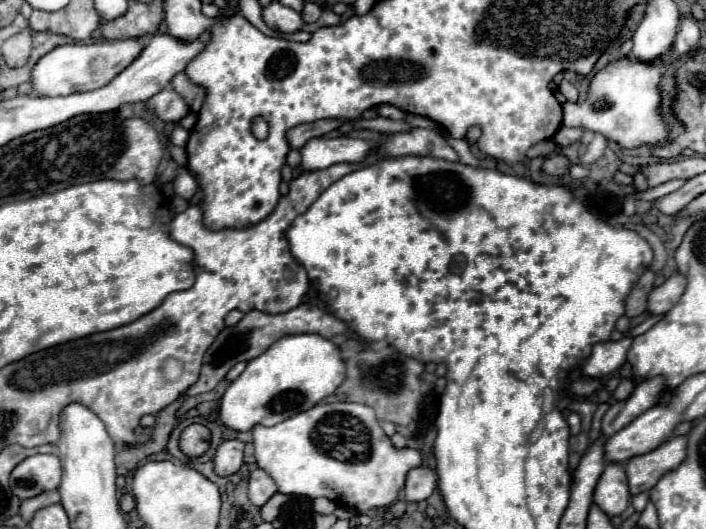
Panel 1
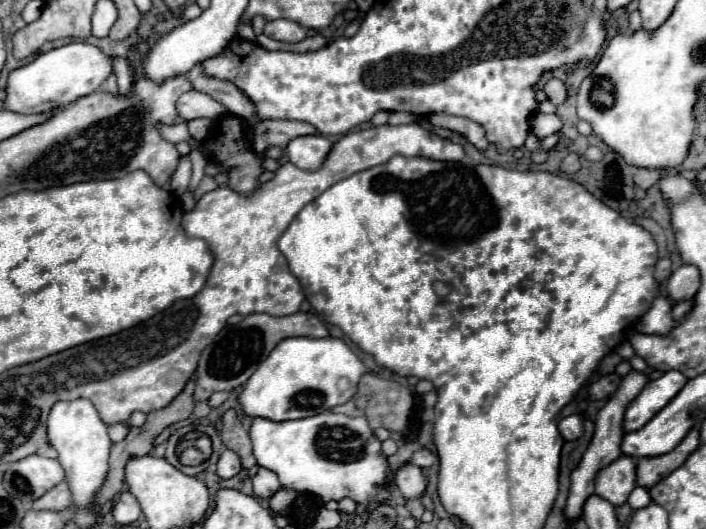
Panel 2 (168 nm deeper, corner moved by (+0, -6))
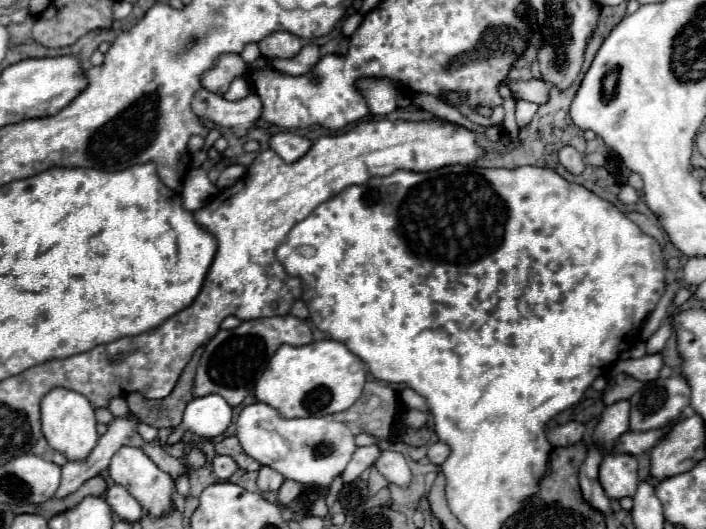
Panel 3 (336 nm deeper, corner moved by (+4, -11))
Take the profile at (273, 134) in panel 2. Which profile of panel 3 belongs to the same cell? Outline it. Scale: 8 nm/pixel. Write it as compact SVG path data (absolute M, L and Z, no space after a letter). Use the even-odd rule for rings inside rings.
M222 54L218 58L218 62L202 76L202 86L208 90L208 92L214 92L214 94L224 94L232 80L242 76L246 70L246 62L242 60L242 56L238 54Z

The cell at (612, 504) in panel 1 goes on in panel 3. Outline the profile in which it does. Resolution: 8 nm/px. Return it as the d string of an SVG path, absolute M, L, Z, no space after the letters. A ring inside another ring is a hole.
M608 452L602 460L600 480L608 498L634 496L638 486L638 462L632 454Z

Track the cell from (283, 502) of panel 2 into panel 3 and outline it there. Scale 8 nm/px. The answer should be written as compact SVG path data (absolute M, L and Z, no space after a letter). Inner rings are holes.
M284 480L282 488L278 490L278 500L280 504L290 504L298 494L302 492L302 484L300 482L294 482L294 480Z

